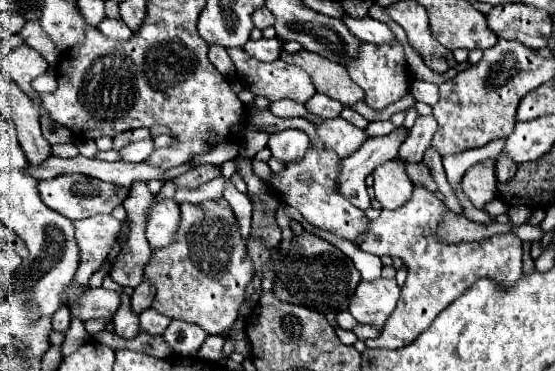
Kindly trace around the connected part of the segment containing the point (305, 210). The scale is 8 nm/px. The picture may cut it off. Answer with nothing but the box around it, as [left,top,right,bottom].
[269,127,369,245]

